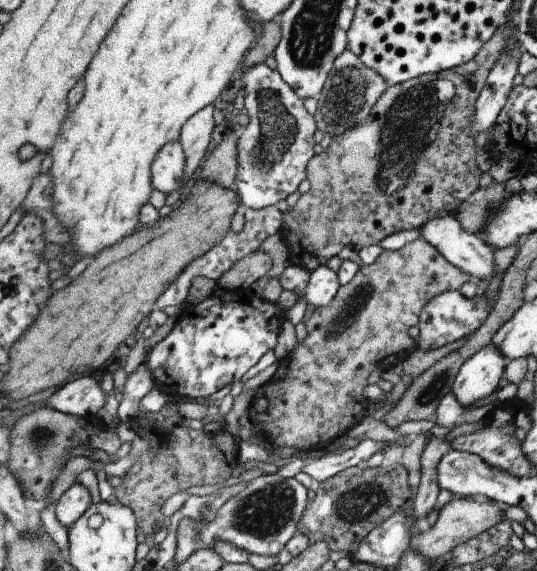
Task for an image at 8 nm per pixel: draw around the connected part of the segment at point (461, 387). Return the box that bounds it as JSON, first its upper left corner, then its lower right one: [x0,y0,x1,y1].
[453,344,508,408]

